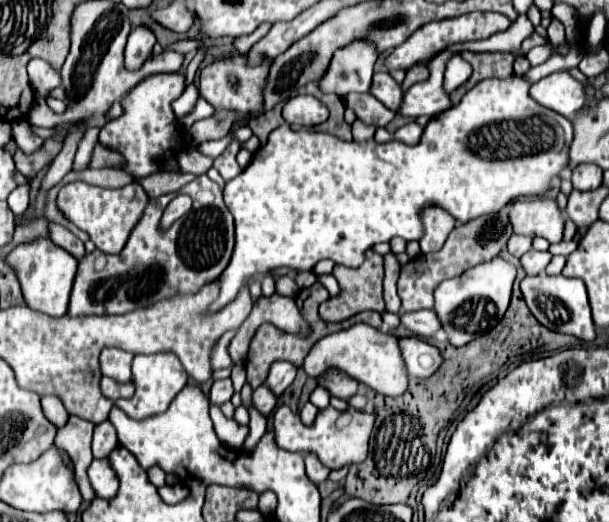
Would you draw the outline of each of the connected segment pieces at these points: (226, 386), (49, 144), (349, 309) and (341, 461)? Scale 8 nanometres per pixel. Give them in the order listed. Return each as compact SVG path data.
M223 379L223 381L215 381L209 393L209 401L217 407L221 407L223 403L227 403L233 397L233 385L231 379Z
M45 141L43 147L31 155L23 153L23 151L15 151L15 165L17 165L17 171L23 173L27 179L33 179L37 177L41 171L49 169L51 161L59 155L59 149L61 149L61 141Z
M367 251L365 255L365 263L359 269L349 269L343 265L335 265L333 269L335 279L339 281L341 287L341 297L337 299L329 299L329 321L343 321L349 319L361 311L377 311L377 313L385 313L385 301L383 301L383 255L375 253L375 251Z
M281 405L273 415L273 437L279 449L295 451L301 455L313 453L325 467L341 469L345 465L361 463L367 457L373 421L375 421L375 415L371 413L367 415L365 411L347 409L343 413L335 413L335 409L327 407L317 413L313 425L303 425L297 413L293 413L287 405Z

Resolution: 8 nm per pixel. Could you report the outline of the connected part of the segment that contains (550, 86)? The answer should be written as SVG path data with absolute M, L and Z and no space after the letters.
M551 73L539 79L531 85L529 93L539 105L567 119L571 119L573 113L585 105L585 89L569 73Z

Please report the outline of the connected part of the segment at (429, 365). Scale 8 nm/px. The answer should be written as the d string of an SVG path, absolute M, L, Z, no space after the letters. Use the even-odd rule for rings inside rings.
M419 337L399 339L399 347L403 351L407 373L411 377L427 379L433 373L437 373L439 367L443 365L443 355L439 353L439 349L429 345L429 343L425 343Z

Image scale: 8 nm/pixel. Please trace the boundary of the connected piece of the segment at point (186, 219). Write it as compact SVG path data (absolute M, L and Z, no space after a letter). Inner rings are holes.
M201 175L181 187L179 193L167 193L149 201L123 251L107 255L105 269L95 269L95 253L87 253L79 261L69 315L123 315L175 295L197 293L203 285L215 281L225 271L233 253L235 231L231 211L223 203L221 187L207 175ZM179 193L189 195L193 199L193 207L169 229L161 229L159 221L163 209Z

